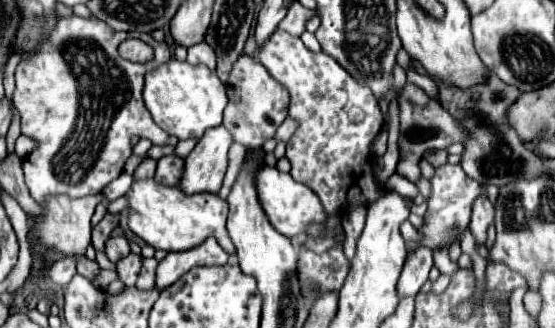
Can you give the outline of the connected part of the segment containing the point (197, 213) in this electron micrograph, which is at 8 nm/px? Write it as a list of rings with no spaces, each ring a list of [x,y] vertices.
[[[140,180],[134,182],[130,192],[130,216],[128,224],[134,234],[138,234],[146,244],[154,246],[156,250],[166,252],[178,252],[178,250],[190,250],[206,238],[216,238],[218,244],[230,254],[236,254],[236,248],[226,232],[226,216],[228,206],[218,194],[192,194],[186,196],[178,186],[156,186],[156,182]]]

